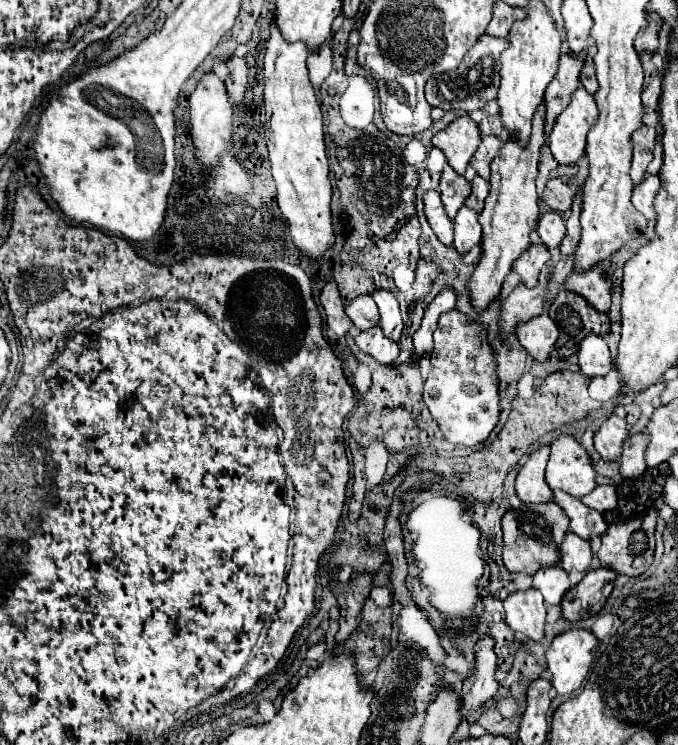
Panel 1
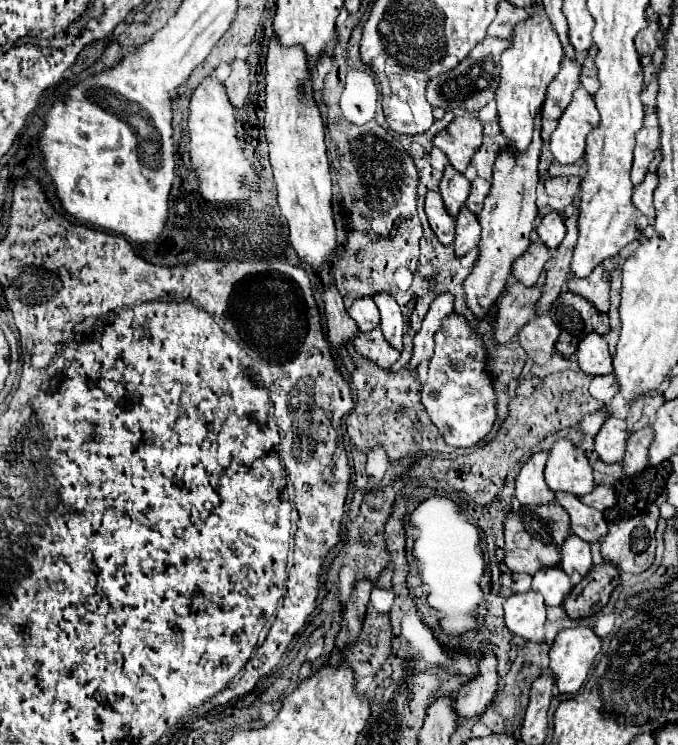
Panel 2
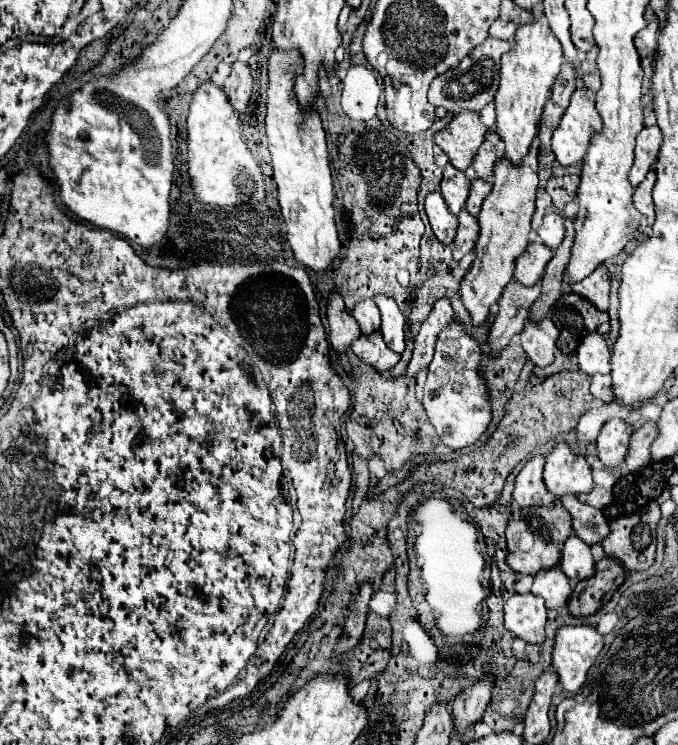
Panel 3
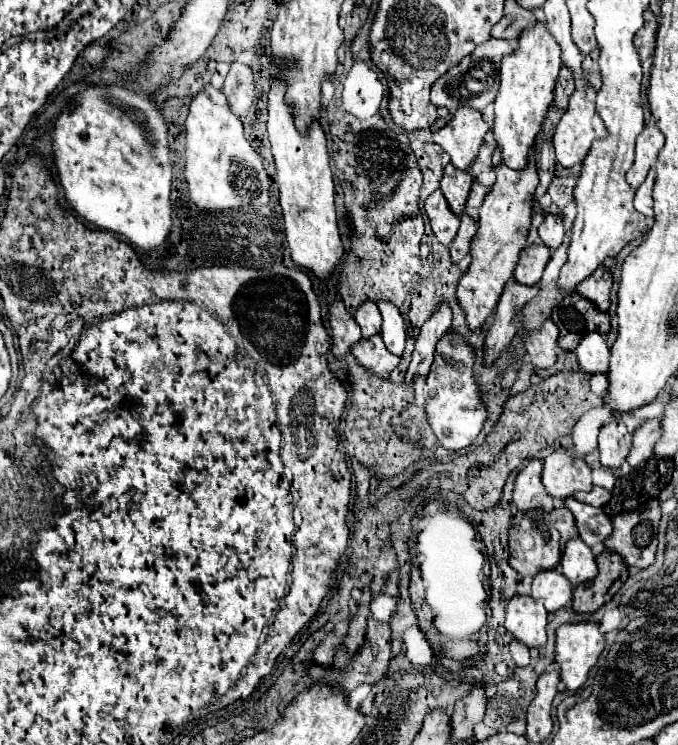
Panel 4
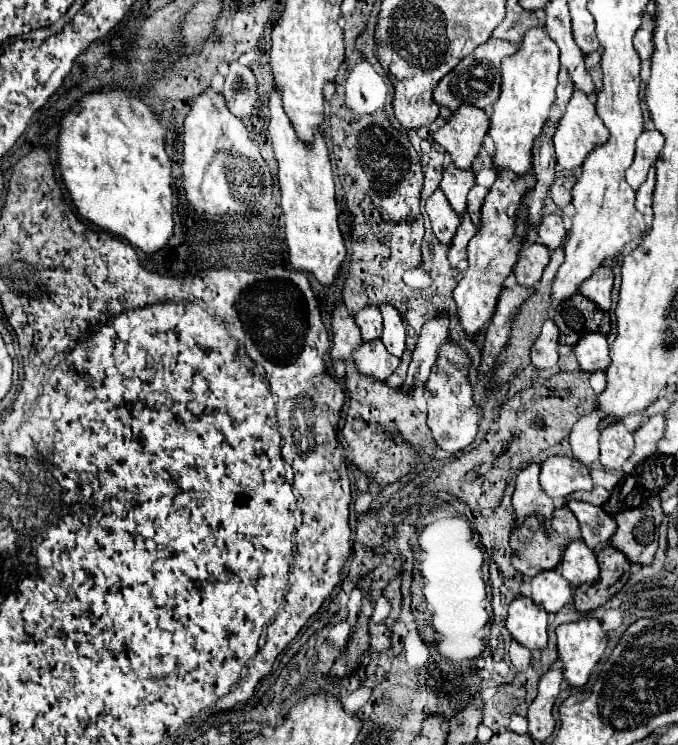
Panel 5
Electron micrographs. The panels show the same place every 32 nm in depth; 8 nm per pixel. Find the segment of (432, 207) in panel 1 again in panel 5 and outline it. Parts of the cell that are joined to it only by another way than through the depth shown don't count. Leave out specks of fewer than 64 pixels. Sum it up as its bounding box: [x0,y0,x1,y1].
[424,190,460,244]

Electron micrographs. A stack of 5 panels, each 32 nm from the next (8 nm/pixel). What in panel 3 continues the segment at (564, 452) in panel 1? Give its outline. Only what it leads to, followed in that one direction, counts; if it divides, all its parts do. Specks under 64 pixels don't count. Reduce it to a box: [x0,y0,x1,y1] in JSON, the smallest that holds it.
[544,442,594,496]

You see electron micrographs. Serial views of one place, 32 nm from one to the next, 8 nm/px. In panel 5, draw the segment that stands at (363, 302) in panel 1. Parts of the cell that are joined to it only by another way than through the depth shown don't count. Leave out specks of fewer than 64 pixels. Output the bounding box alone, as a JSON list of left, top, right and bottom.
[354,306,382,340]

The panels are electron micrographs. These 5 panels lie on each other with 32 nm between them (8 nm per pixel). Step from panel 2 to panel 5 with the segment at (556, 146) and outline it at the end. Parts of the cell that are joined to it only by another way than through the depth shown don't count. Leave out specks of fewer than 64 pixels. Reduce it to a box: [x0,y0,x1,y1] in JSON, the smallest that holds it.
[554,90,608,170]

